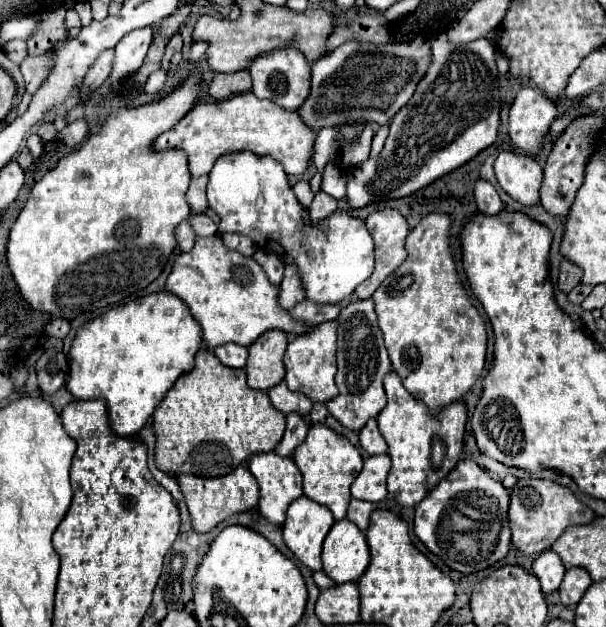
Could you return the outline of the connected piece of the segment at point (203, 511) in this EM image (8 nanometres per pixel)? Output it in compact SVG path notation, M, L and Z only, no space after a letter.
M237 467L233 473L217 479L201 479L193 475L181 475L179 477L179 487L183 491L185 503L191 513L191 523L197 533L207 533L215 529L221 521L229 519L235 513L243 513L247 509L253 509L259 499L259 487L253 475L249 473L247 467Z

